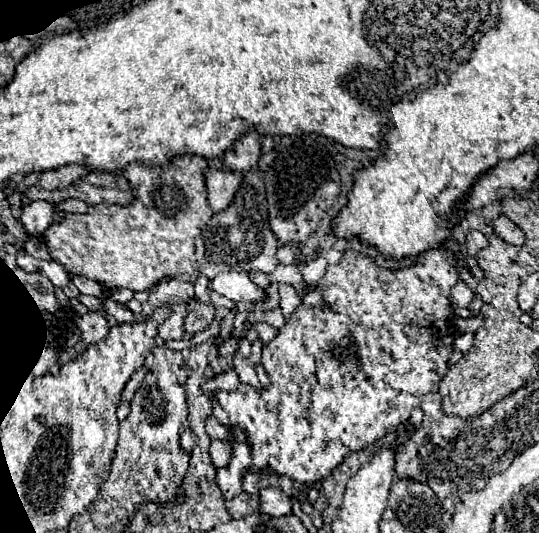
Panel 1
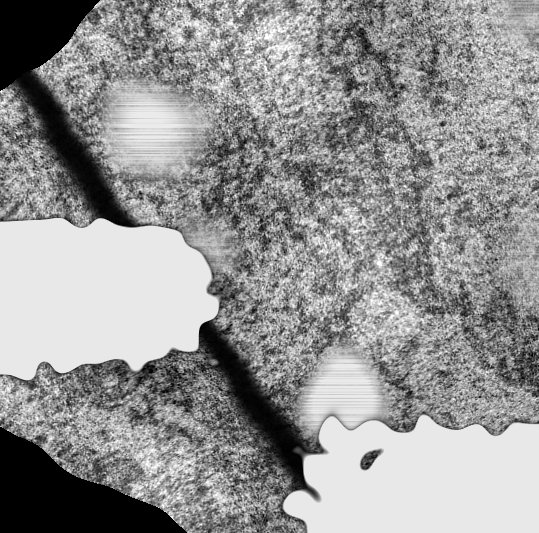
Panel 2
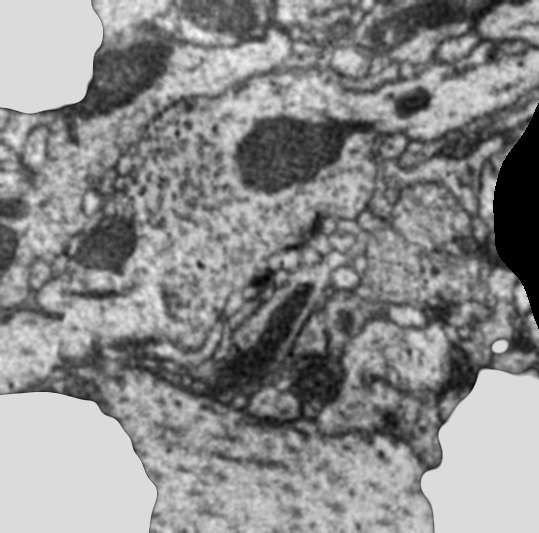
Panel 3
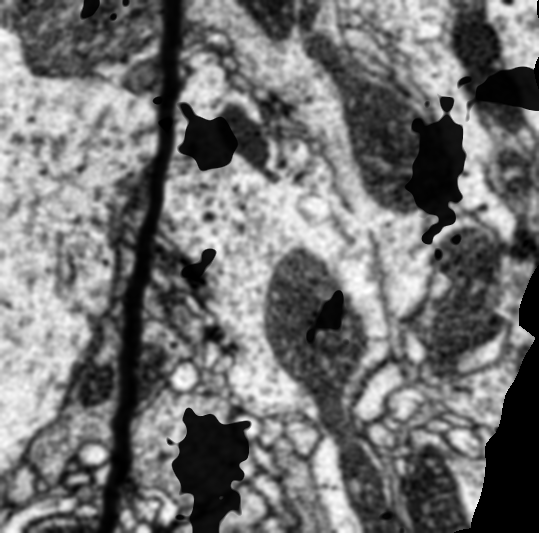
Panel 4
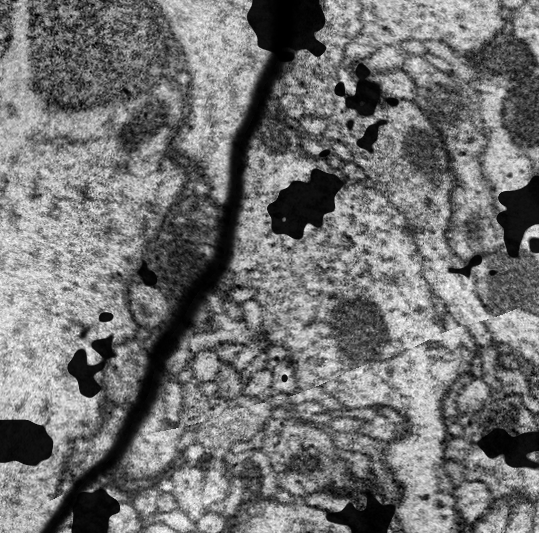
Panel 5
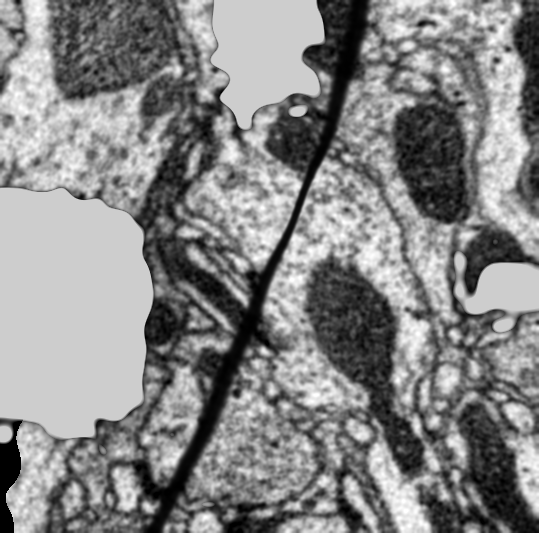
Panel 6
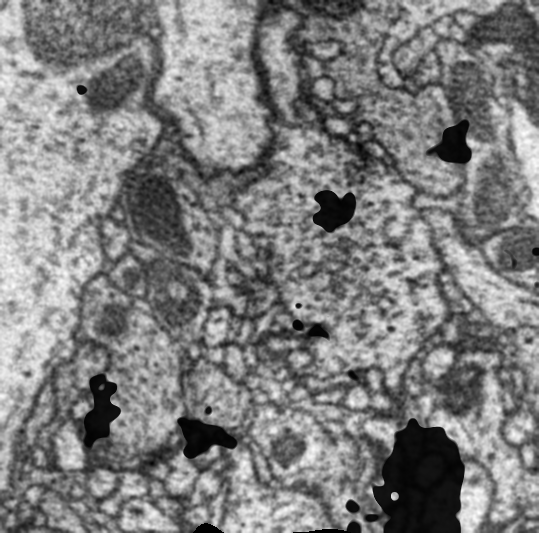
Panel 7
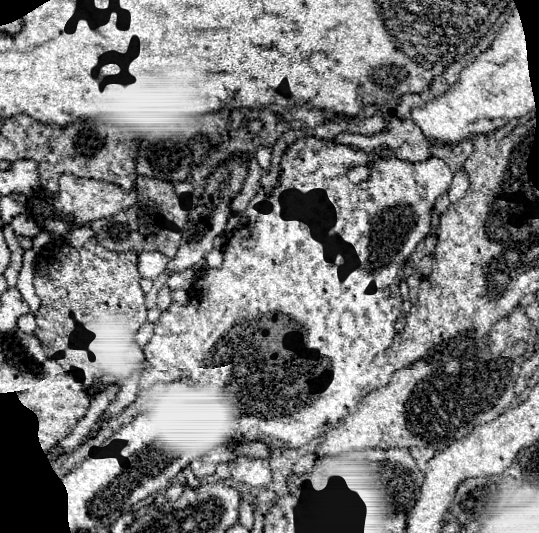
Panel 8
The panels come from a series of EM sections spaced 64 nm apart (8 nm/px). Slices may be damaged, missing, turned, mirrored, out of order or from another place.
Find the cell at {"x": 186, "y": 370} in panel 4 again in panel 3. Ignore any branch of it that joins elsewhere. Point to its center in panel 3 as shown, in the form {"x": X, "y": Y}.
{"x": 346, "y": 277}

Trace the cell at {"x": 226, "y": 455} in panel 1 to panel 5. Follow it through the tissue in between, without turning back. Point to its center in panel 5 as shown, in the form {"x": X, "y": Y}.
{"x": 379, "y": 428}

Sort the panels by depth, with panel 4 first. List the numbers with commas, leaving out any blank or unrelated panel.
4, 8, 6, 3, 2, 5, 7, 1

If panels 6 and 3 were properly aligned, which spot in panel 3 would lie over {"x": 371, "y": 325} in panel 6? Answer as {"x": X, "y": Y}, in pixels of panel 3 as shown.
{"x": 285, "y": 134}

